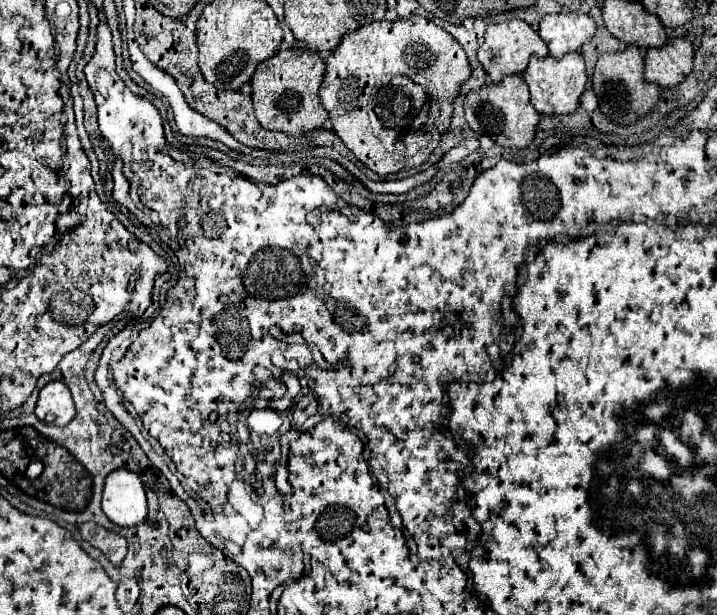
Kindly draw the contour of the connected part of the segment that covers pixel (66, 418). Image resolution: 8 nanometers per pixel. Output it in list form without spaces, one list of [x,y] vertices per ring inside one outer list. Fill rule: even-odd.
[[[48,382],[40,390],[38,406],[36,406],[36,416],[44,420],[48,412],[56,414],[56,426],[66,426],[74,418],[74,400],[70,396],[70,390],[64,382]]]

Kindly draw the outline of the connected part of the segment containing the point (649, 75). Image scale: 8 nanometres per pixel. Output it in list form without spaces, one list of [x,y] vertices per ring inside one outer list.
[[[676,38],[672,42],[668,42],[662,48],[650,48],[646,50],[646,82],[658,84],[660,88],[674,88],[678,86],[690,72],[694,66],[694,48],[686,38]]]

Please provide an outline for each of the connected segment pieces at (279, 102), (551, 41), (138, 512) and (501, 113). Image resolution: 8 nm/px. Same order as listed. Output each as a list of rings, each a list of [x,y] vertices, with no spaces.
[[[288,48],[276,52],[272,58],[260,62],[252,76],[252,100],[258,122],[264,130],[284,132],[284,134],[306,134],[318,130],[328,120],[324,106],[320,104],[318,88],[322,84],[326,66],[318,54],[304,48]]]
[[[570,12],[570,14],[548,14],[548,16],[542,18],[538,34],[544,40],[544,44],[548,46],[550,56],[562,58],[568,52],[578,52],[584,46],[584,42],[588,42],[596,34],[596,22],[588,14],[576,14],[576,12]]]
[[[118,468],[106,476],[102,510],[118,526],[136,526],[146,518],[146,494],[136,472]]]
[[[508,76],[500,86],[482,86],[480,90],[474,90],[466,96],[464,102],[466,108],[466,120],[472,130],[478,134],[484,134],[492,138],[498,146],[508,148],[526,148],[532,144],[536,136],[536,126],[540,120],[540,114],[536,114],[534,106],[530,104],[530,92],[528,84],[522,76]]]

